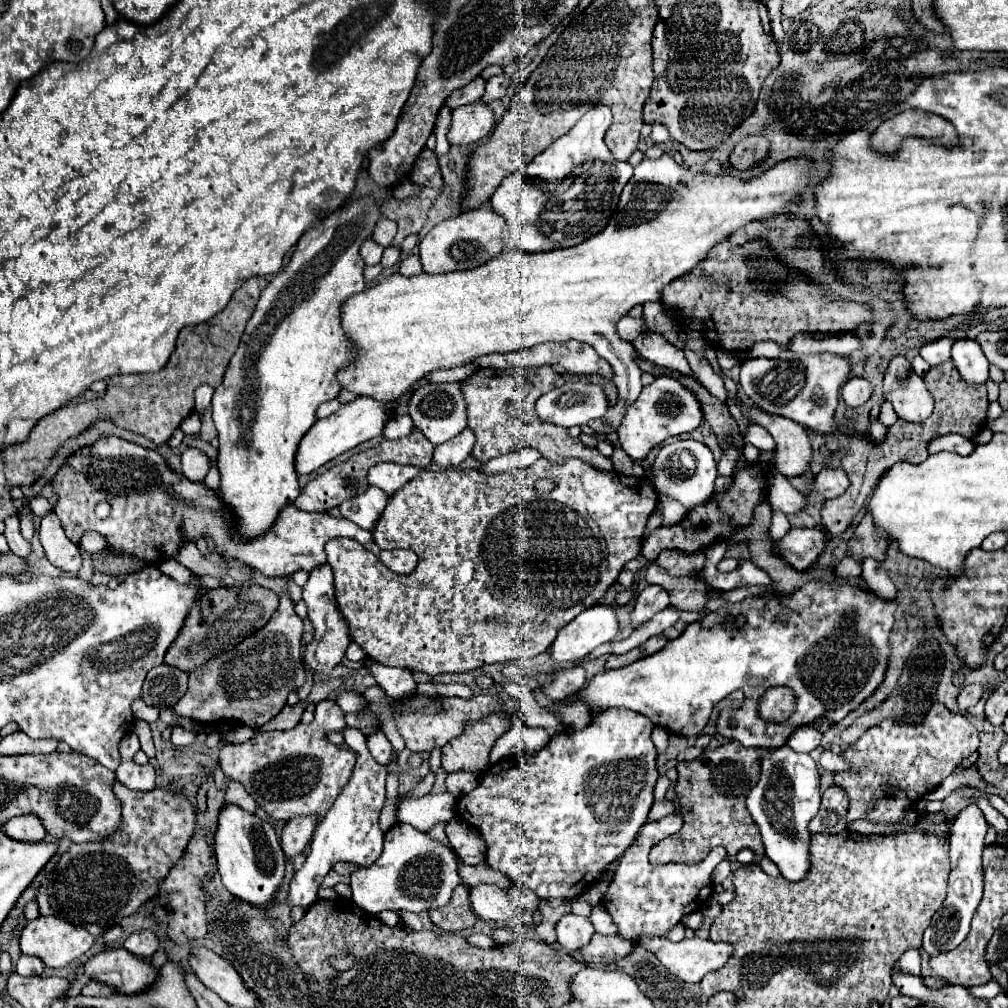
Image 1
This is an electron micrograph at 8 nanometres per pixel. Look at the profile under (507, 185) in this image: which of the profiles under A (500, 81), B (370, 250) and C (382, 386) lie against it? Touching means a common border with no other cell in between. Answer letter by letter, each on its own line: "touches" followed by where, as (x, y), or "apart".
A: apart
B: apart
C: touches (590, 236)

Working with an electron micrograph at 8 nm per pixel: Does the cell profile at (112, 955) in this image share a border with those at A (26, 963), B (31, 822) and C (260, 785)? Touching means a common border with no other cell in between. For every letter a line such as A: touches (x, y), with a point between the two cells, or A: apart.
A: apart
B: apart
C: apart

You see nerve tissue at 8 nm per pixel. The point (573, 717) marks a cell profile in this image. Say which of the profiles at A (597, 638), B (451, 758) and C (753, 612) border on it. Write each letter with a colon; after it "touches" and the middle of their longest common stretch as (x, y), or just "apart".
A: apart
B: apart
C: touches (582, 701)

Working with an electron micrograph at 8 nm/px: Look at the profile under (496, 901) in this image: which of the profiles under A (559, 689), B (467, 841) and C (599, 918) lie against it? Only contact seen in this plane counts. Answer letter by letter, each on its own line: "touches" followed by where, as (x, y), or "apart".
A: apart
B: apart
C: apart

